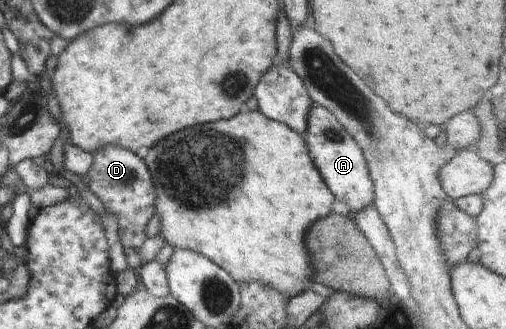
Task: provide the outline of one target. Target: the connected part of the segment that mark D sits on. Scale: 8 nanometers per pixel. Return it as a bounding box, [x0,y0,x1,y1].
[83,147,156,271]

